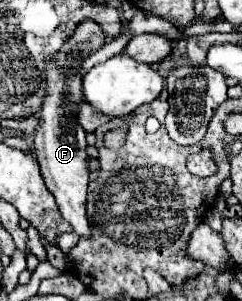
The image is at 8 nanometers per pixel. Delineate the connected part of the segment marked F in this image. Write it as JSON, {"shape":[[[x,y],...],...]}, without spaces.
{"shape":[[[85,19],[77,25],[75,33],[65,41],[65,45],[47,59],[47,89],[45,97],[39,107],[39,125],[35,129],[35,153],[41,167],[41,175],[45,179],[47,189],[53,193],[59,211],[67,223],[71,223],[73,231],[79,237],[89,233],[89,221],[85,215],[85,197],[87,197],[87,183],[89,183],[89,169],[87,169],[87,141],[85,131],[79,125],[79,103],[83,101],[81,93],[81,67],[83,61],[105,45],[105,33],[99,23],[93,19]]]}

